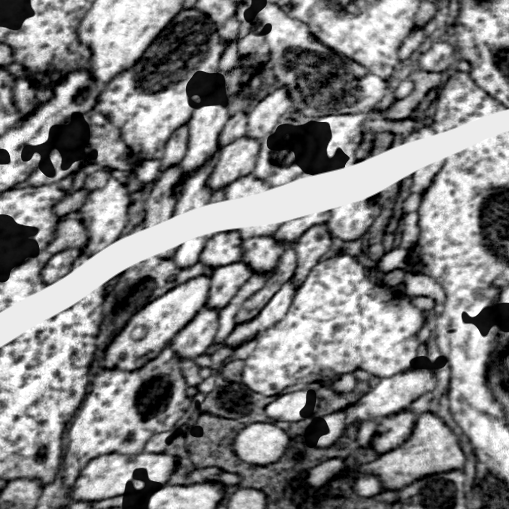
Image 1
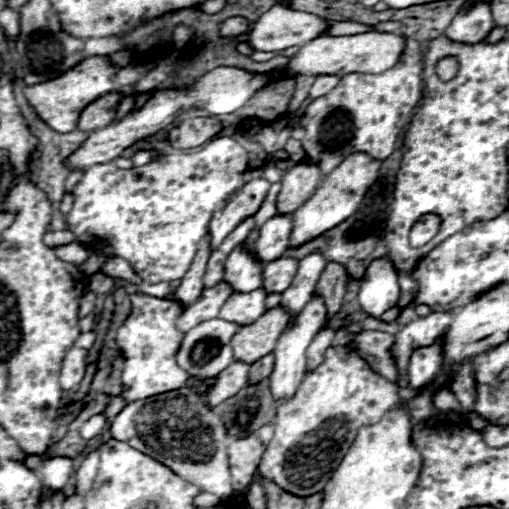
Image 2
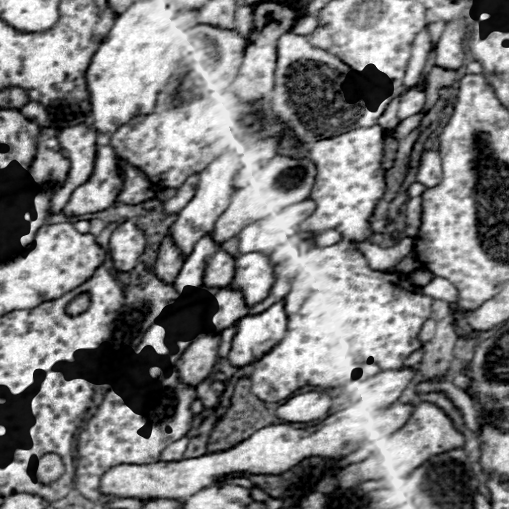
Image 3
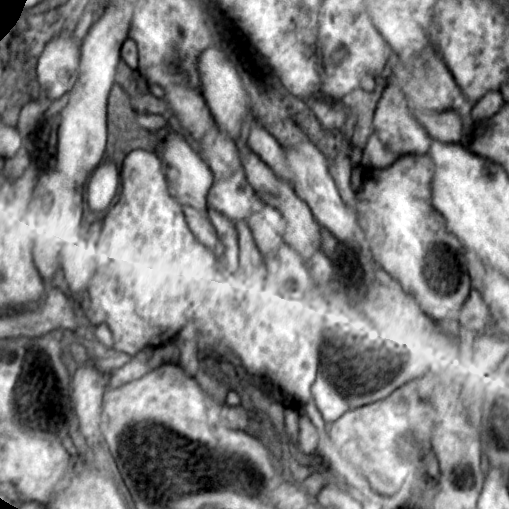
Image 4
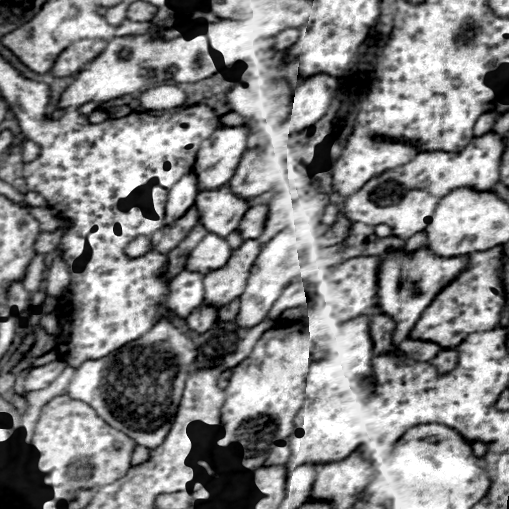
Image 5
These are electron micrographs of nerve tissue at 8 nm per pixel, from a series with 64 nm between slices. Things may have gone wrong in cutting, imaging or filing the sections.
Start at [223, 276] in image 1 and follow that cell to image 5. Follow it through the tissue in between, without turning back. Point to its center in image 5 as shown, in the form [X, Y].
[259, 170]

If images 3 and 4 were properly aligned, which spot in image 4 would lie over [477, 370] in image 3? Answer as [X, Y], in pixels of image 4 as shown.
[47, 359]

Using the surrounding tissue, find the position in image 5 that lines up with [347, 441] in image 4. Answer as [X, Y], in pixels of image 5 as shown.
[58, 418]

